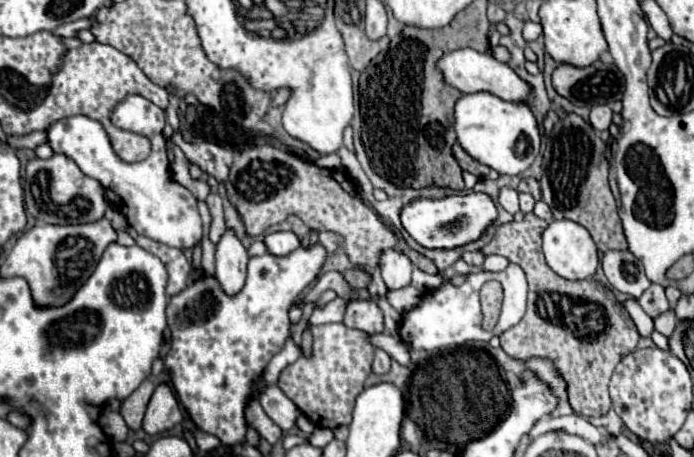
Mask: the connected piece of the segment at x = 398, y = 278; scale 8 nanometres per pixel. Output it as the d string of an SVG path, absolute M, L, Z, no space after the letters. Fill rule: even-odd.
M386 249L380 259L380 267L382 267L382 279L390 291L404 289L410 285L410 273L414 267L402 251Z

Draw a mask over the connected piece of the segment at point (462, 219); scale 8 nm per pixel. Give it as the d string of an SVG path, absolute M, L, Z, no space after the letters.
M484 191L454 193L442 199L412 199L402 207L400 221L408 235L426 249L458 249L472 241L478 241L486 229L498 219L496 201Z

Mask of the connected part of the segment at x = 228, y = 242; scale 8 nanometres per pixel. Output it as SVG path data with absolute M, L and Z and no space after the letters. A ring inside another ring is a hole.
M226 229L216 245L216 277L228 295L234 295L242 289L248 259L248 249L242 245L236 231Z

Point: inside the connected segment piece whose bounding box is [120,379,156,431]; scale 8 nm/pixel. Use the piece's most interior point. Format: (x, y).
(133, 409)

